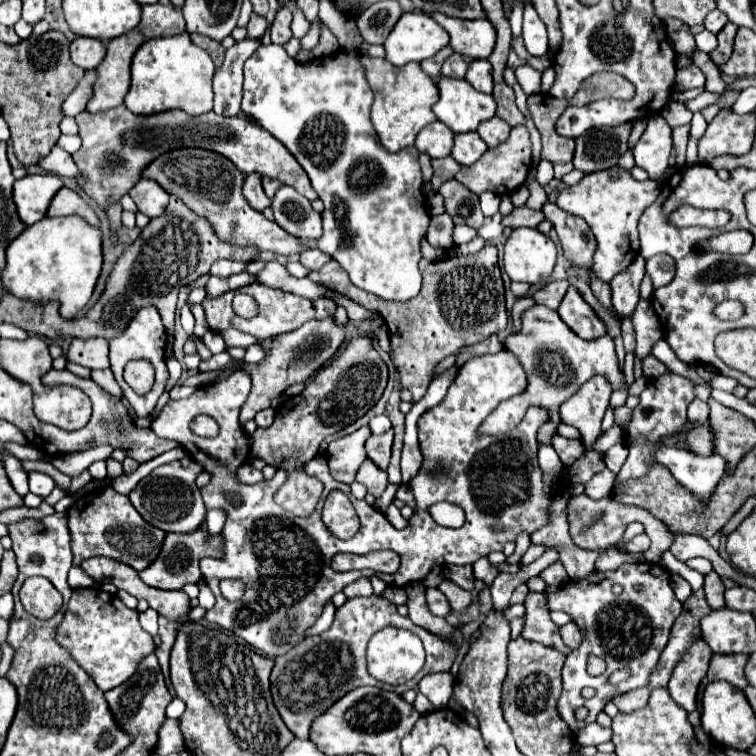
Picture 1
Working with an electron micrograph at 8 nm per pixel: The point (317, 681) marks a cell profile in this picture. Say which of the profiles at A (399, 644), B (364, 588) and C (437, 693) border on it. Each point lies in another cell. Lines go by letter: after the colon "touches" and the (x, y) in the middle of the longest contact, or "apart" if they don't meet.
A: touches (399, 628)
B: touches (360, 596)
C: touches (430, 674)

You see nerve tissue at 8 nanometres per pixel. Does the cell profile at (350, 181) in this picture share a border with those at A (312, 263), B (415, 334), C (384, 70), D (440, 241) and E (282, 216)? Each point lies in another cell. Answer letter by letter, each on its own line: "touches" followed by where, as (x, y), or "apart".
A: touches (324, 253)
B: touches (373, 293)
C: touches (370, 110)
D: touches (428, 226)
E: touches (321, 226)

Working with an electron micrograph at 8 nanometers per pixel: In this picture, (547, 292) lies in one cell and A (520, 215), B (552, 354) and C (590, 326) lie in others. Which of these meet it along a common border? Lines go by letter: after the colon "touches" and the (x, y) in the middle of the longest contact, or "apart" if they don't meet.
A: apart
B: touches (546, 306)
C: touches (562, 298)

